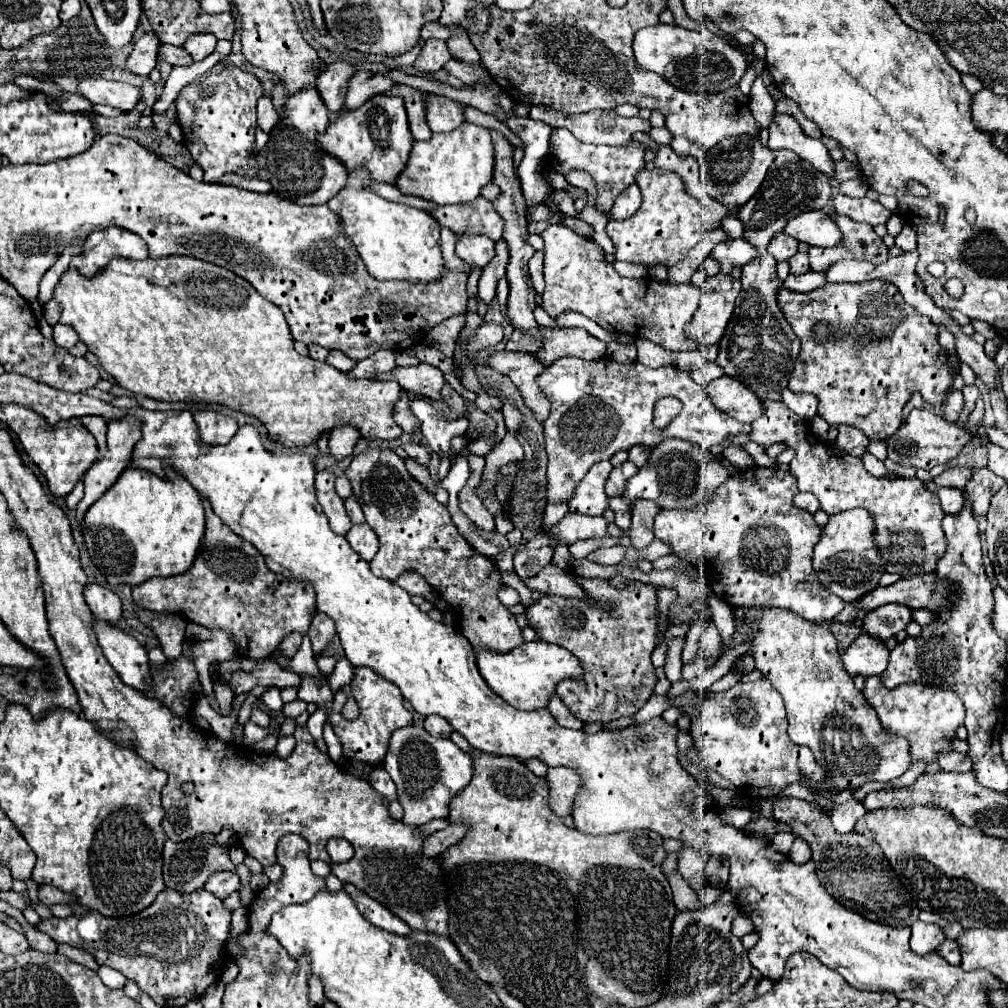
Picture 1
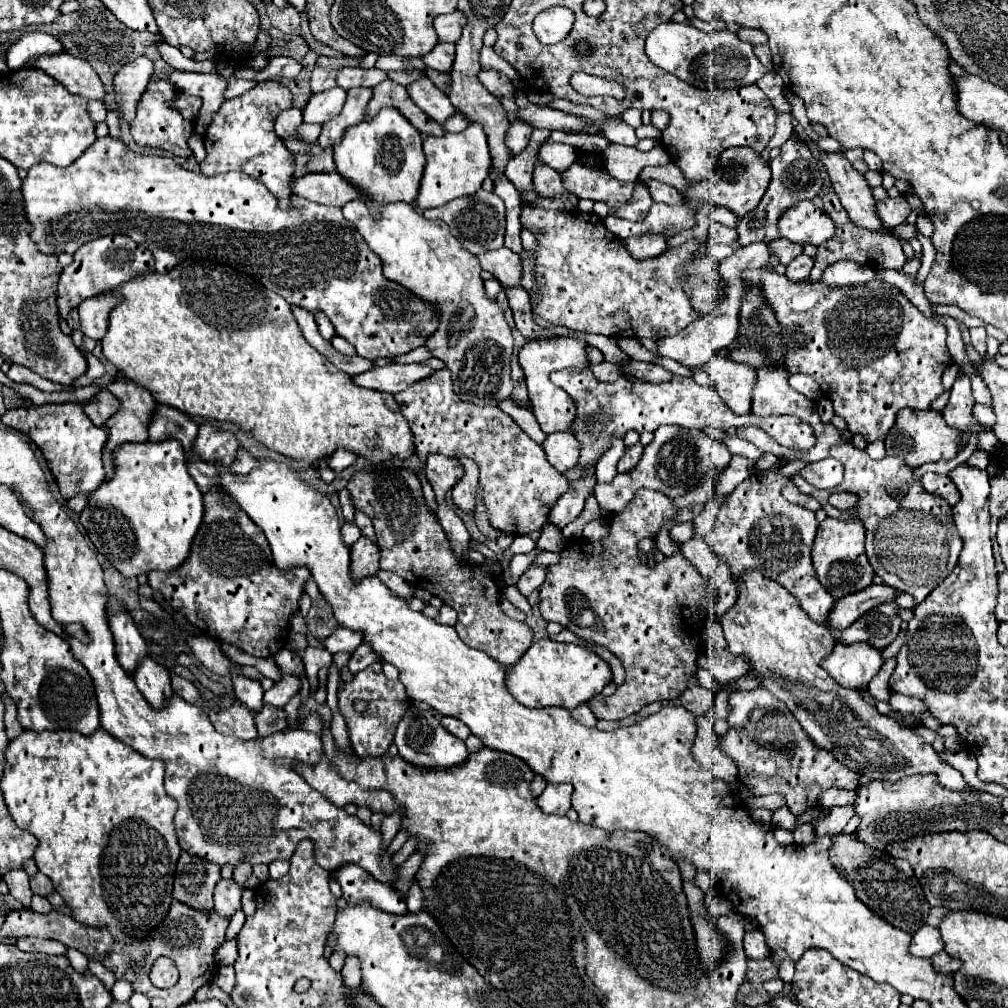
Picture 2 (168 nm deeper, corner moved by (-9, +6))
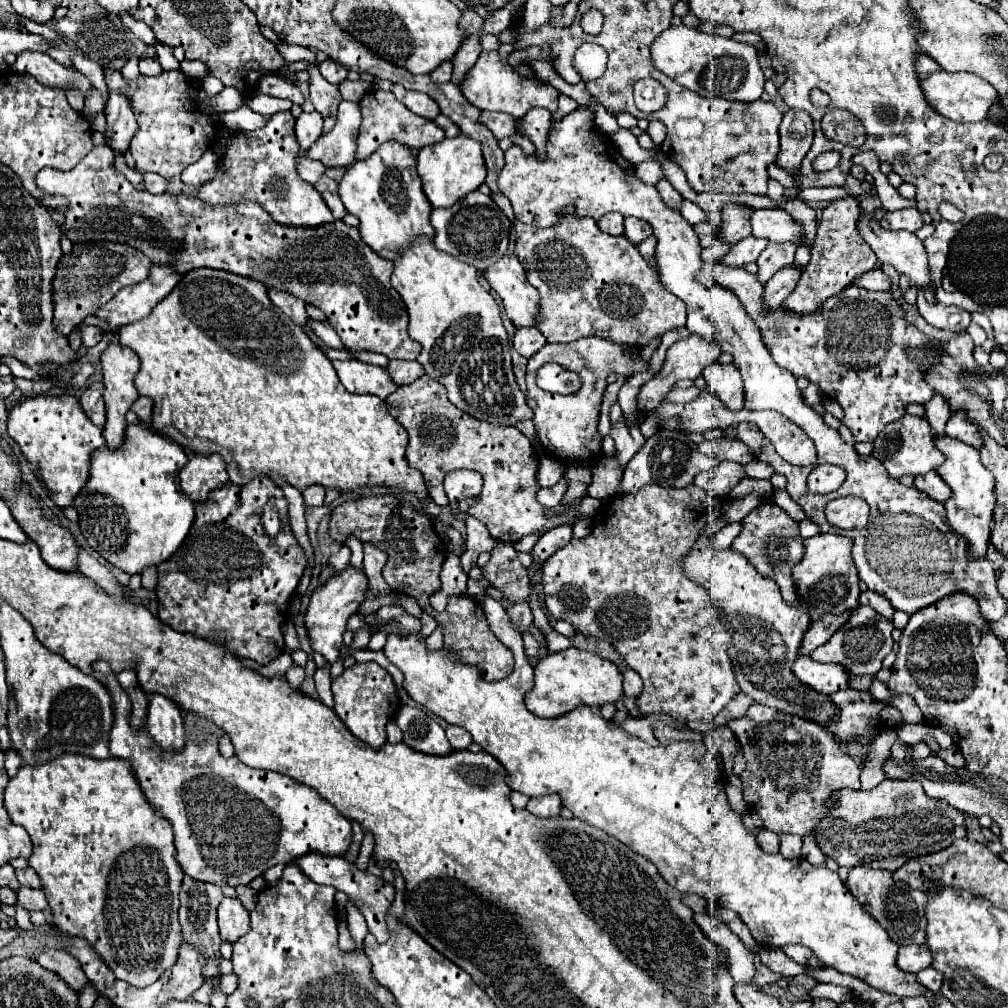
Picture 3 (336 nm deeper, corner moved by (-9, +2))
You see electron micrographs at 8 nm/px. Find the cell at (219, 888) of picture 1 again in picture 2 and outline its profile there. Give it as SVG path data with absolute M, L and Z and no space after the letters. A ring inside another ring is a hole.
M222 879L214 889L214 909L230 919L240 909L240 897L242 889L234 883L234 879Z

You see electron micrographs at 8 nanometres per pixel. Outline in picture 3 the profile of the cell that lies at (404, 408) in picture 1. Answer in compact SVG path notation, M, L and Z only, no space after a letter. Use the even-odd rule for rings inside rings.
M422 375L420 379L416 379L410 385L402 385L398 387L388 399L386 399L388 411L394 419L398 419L398 423L408 431L410 435L410 443L406 449L406 459L410 463L410 467L418 469L424 475L424 483L426 489L430 493L430 497L436 501L436 505L446 505L446 493L442 489L442 479L446 473L454 471L454 469L474 469L483 477L483 488L479 495L478 503L474 507L472 513L478 515L478 519L488 527L490 535L502 543L516 543L526 535L532 533L544 533L550 531L552 527L564 525L564 523L574 523L580 519L580 503L584 497L576 499L574 503L570 503L562 513L546 517L546 507L542 507L536 499L536 493L540 491L538 485L538 453L534 449L534 445L528 441L528 437L524 433L520 433L516 427L498 427L492 425L488 421L478 421L472 415L460 411L458 407L454 407L448 397L446 397L446 389L432 379L430 375Z

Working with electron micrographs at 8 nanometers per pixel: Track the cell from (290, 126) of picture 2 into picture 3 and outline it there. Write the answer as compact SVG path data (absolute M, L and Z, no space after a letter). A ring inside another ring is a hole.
M300 149L300 155L296 157L298 175L300 175L304 181L308 181L310 185L314 185L314 183L320 179L320 175L326 171L326 167L324 167L320 161L310 159L306 153L308 153L306 149Z

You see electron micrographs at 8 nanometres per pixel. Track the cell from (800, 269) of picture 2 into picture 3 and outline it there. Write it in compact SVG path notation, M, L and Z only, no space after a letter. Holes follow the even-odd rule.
M784 267L780 269L764 287L764 299L766 299L766 307L780 307L784 303L784 299L794 291L798 279L800 279L802 269L800 267Z

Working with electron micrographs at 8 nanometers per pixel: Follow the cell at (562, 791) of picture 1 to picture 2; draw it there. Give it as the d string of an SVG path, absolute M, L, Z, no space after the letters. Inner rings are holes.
M558 783L558 785L546 785L540 797L536 797L536 805L544 813L556 813L556 815L566 815L570 809L570 797L572 797L572 785L568 783Z

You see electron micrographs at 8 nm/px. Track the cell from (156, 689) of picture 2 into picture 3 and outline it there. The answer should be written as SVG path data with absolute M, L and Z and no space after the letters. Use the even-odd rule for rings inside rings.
M148 695L146 727L148 733L154 735L154 741L164 749L180 749L184 745L184 723L180 709L164 695Z

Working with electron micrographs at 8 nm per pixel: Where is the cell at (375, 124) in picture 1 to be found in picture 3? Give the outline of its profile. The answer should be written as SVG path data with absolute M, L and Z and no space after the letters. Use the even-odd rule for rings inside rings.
M382 143L370 157L350 163L338 183L338 195L348 213L360 219L358 229L364 243L384 259L398 257L398 249L406 247L416 235L424 233L434 237L430 225L432 205L422 191L420 175L416 171L416 155L402 143Z

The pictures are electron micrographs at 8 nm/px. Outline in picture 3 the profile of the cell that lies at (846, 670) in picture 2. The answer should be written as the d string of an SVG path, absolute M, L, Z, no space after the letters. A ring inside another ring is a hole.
M806 655L796 659L792 671L802 679L802 683L808 683L812 689L828 695L848 689L850 681L850 673L838 663L818 663Z

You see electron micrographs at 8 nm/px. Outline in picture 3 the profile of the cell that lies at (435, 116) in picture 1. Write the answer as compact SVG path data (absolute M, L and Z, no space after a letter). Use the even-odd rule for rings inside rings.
M394 85L392 93L396 95L396 99L400 99L412 113L426 117L426 119L436 119L440 115L440 107L434 99L430 99L426 93L420 91L408 91L400 85Z

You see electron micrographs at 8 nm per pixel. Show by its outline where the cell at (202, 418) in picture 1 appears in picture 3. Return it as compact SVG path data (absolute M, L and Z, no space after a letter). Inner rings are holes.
M190 453L186 467L180 471L180 487L192 501L208 499L208 491L224 485L226 481L226 461L220 453Z

